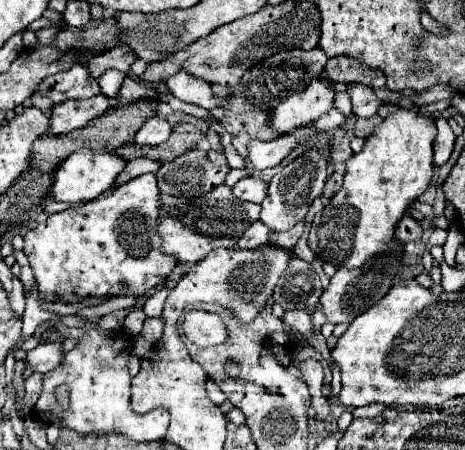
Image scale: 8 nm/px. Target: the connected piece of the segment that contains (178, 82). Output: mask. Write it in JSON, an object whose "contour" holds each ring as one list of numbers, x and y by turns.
{"contour":[[183,71,169,77,167,87,177,99,181,99,185,103,203,107,207,111,213,111,215,107,219,107,219,99,213,95,211,85,201,79,195,79,193,75,187,75]]}

